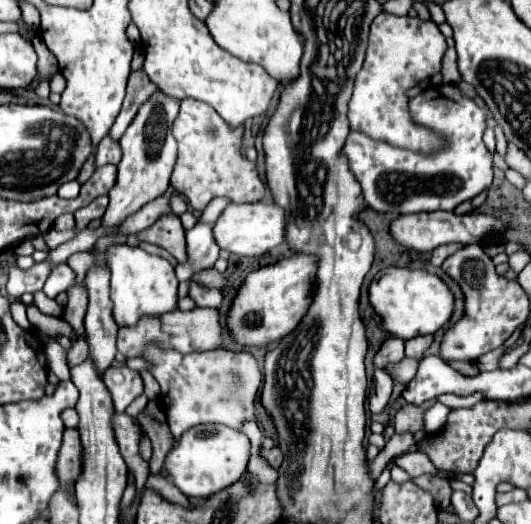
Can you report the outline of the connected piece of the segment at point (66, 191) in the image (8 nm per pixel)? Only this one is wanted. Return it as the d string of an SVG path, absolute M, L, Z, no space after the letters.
M67 181L67 183L63 183L61 187L59 187L59 191L57 191L57 195L59 197L65 197L65 199L71 199L71 197L75 197L75 195L79 195L79 183L77 181Z

